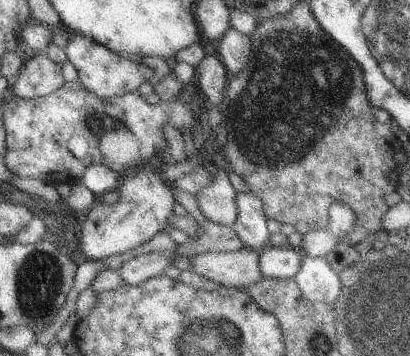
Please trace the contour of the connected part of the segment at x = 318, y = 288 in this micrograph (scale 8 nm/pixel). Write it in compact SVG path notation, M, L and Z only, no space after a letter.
M305 253L295 283L304 298L310 302L333 304L341 289L339 275L330 268L327 261Z

